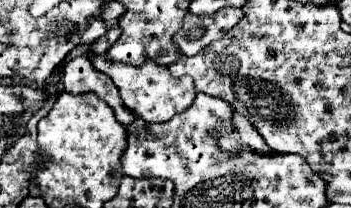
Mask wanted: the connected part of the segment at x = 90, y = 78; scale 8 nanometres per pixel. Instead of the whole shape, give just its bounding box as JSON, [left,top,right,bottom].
[64,56,134,126]

